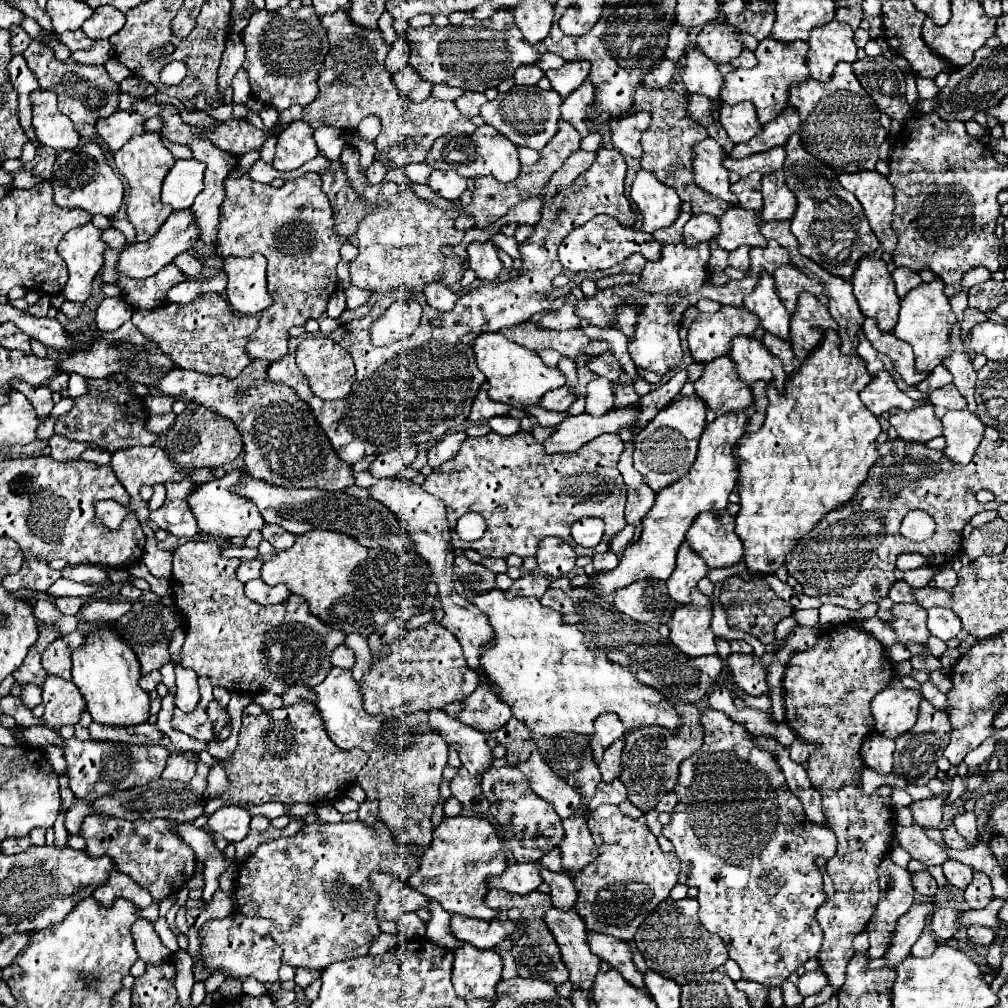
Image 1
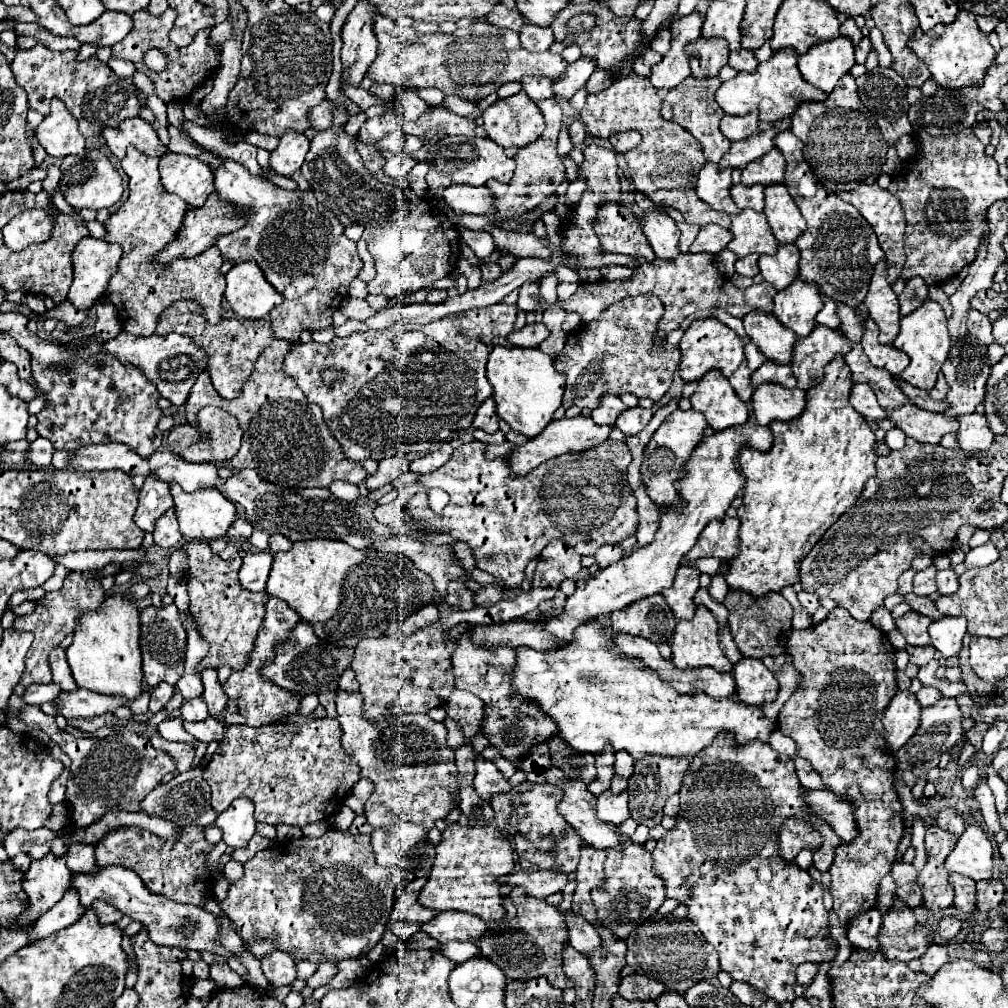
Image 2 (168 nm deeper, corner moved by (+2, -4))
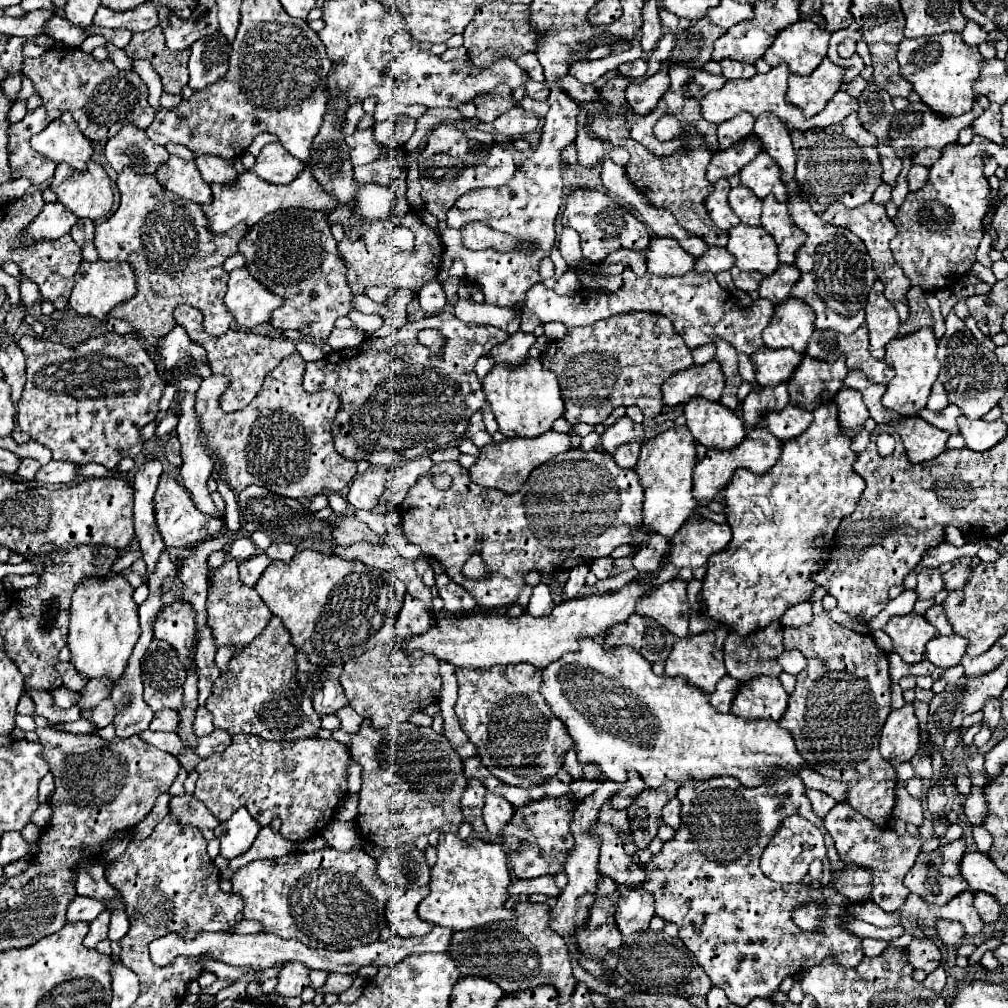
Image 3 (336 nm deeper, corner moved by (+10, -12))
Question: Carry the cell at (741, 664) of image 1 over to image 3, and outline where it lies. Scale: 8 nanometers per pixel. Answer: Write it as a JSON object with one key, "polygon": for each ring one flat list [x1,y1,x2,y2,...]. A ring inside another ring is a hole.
{"polygon":[[753,677,737,689,731,713,745,719,773,719,779,721,787,709,789,695,781,687,779,679,773,677]]}

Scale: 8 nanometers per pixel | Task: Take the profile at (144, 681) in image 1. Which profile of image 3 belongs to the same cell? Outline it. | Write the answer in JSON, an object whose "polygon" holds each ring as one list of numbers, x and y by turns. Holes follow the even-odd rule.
{"polygon":[[161,709,155,713,149,729,153,731,177,731,177,713,173,709]]}

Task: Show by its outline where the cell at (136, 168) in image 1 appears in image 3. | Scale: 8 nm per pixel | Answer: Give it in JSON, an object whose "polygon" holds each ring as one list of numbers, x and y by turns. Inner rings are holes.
{"polygon":[[125,167,119,177,117,177,117,189,121,195,121,205,119,209,105,219,103,223,99,223,95,227,95,247,99,253,99,259,119,259,119,261,127,261,133,271,135,271,135,281,137,281,137,295,117,307,113,307,113,317,115,319,123,319,129,325,135,327,135,331,139,335,143,335,151,345,157,343,157,339,161,339,163,335,167,335,173,327,173,309,177,305,191,305,195,309,201,311,203,315,203,329,209,335,223,335,229,327,231,327,231,313,227,311,223,297,225,297,225,289,227,289,227,279,229,273,223,271,223,261,237,253,237,243,239,239,247,233,245,225,237,225,235,229,231,229,225,235,214,235,207,229,207,219,203,217,203,211,197,203,175,197,173,193,167,193,153,175,145,175,145,173,135,173,131,167]]}

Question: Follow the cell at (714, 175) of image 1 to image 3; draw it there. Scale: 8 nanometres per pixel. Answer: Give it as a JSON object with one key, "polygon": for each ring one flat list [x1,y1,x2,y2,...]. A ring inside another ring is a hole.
{"polygon":[[721,179,713,185,713,191,709,193,709,197,705,197,705,209,711,217,711,221,719,227,719,229,729,229,733,225,739,223,739,217,733,215,729,203,727,203,727,193,729,193,729,181]]}

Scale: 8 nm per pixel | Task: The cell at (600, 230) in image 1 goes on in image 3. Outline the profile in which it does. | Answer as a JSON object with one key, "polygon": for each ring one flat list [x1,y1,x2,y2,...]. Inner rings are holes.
{"polygon":[[575,189,563,211,563,225,573,227,581,235,583,257,591,263,601,261,607,253,617,249,647,249,651,233,643,221,639,221,629,209,621,207,617,199,593,189]]}

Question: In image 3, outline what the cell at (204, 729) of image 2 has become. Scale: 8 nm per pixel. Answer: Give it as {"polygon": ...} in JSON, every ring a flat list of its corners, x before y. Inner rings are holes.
{"polygon":[[215,729,215,731,211,731,211,735,205,735,205,737,199,737,197,739,195,753,201,759,205,759,205,757,209,757,209,755,225,749,229,743,231,743,231,735,225,733,223,729]]}

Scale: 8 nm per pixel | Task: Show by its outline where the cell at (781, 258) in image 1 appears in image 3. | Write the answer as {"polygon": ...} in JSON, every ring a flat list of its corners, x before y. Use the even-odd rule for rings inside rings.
{"polygon":[[779,265,775,273,763,277,759,285,759,295,769,299,773,305,777,305,779,301,785,301,789,297,789,291,799,277,801,271,797,271,795,265]]}

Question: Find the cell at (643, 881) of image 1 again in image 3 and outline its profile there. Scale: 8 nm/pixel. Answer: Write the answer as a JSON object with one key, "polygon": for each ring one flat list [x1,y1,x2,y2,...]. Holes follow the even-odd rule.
{"polygon":[[617,885,617,893,619,893,615,913,617,929,623,935,645,931,649,927,651,917,655,915,653,895,643,891,639,885,637,889,625,889,623,885]]}

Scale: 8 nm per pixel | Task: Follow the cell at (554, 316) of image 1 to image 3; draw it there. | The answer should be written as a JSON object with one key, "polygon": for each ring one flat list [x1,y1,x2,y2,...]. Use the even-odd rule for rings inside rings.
{"polygon":[[517,331,513,335,509,335,509,339,501,345,495,345,491,349,491,355,495,359,495,363,509,363,509,365,515,365,517,361,521,361,523,357,527,357,529,349,533,347,535,343,535,335,533,333,523,333,523,331]]}

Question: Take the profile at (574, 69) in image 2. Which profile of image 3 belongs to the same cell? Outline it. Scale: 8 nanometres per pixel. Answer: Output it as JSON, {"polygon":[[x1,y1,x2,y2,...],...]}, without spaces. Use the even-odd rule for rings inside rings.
{"polygon":[[625,51,623,53,613,53,613,55,603,57,599,61,577,61,569,67,569,75,573,75,583,85,589,85,589,83,595,83,599,77,603,77,605,73,617,69,617,65,621,65,625,61,627,61]]}

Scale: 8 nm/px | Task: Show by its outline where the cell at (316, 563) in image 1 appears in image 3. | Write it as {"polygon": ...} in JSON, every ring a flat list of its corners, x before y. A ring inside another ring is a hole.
{"polygon":[[319,551,295,553,293,561,273,561,255,585,261,599,267,603,273,615,283,619,283,625,291,633,291,643,297,651,303,651,315,665,345,665,351,657,357,657,377,643,389,643,395,639,393,625,401,611,405,585,389,571,369,569,363,561,345,561,337,555,325,555]]}

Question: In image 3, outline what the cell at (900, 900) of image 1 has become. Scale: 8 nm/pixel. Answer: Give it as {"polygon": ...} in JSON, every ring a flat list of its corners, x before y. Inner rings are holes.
{"polygon":[[913,939,911,945,903,949,903,953,915,969,923,969,925,973,931,973,941,965,941,951,937,945,933,945,933,941]]}

